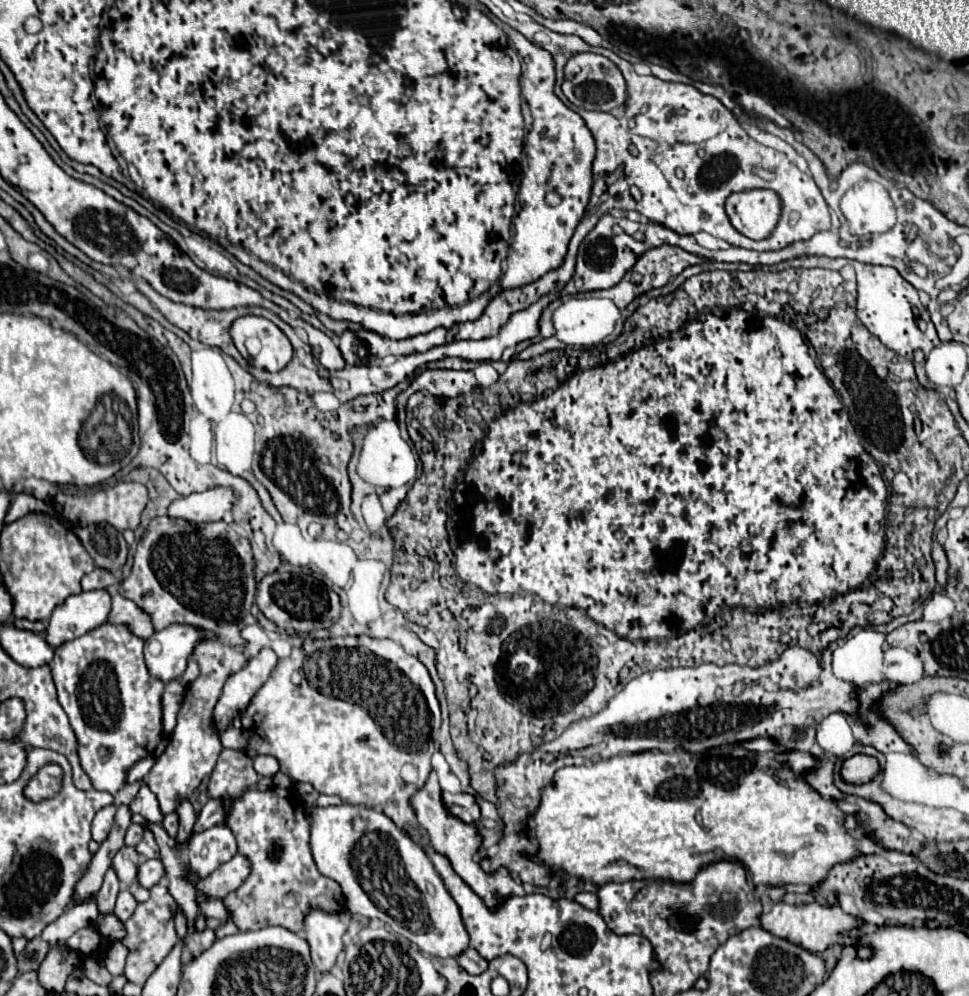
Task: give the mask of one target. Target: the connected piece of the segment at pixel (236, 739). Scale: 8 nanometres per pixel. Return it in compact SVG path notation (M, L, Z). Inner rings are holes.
M227 727L223 733L219 733L219 739L221 739L223 747L227 747L227 749L245 749L247 747L247 739L243 737L241 729L235 729L235 727Z

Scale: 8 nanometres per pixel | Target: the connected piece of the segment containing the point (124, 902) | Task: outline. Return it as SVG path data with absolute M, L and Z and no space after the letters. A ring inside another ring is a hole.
M123 889L117 896L117 900L115 903L115 915L121 919L121 921L127 921L127 917L131 917L131 913L135 911L135 907L137 907L137 901L135 901L135 897L127 891L127 889Z

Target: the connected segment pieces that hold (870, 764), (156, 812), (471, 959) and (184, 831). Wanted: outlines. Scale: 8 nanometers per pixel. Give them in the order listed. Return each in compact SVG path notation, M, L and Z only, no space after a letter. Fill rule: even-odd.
M855 755L855 757L847 759L841 767L841 775L849 783L871 781L871 777L875 777L875 773L879 773L879 763L867 755Z
M143 785L143 787L139 789L139 793L133 797L133 801L129 803L129 809L131 809L133 813L143 815L143 817L145 817L147 821L151 821L151 823L159 823L159 825L161 825L161 821L163 821L163 813L161 813L161 809L159 809L157 797L155 797L155 793L153 793L147 785Z
M471 947L465 949L461 955L457 955L455 959L469 973L483 973L483 969L487 969L487 961L475 949L471 949Z
M179 799L177 803L177 809L175 813L179 815L179 833L177 833L177 839L183 843L191 837L191 829L195 825L195 811L193 811L193 805L189 799Z

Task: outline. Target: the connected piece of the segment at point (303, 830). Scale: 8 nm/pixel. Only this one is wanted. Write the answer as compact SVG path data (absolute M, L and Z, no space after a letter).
M279 787L265 793L249 789L229 811L227 825L237 839L239 853L243 853L253 865L251 877L223 899L241 931L281 925L301 935L303 919L311 909L325 913L339 913L345 909L341 887L333 879L319 875L315 867L309 847L311 823L297 793L287 793L287 789Z

